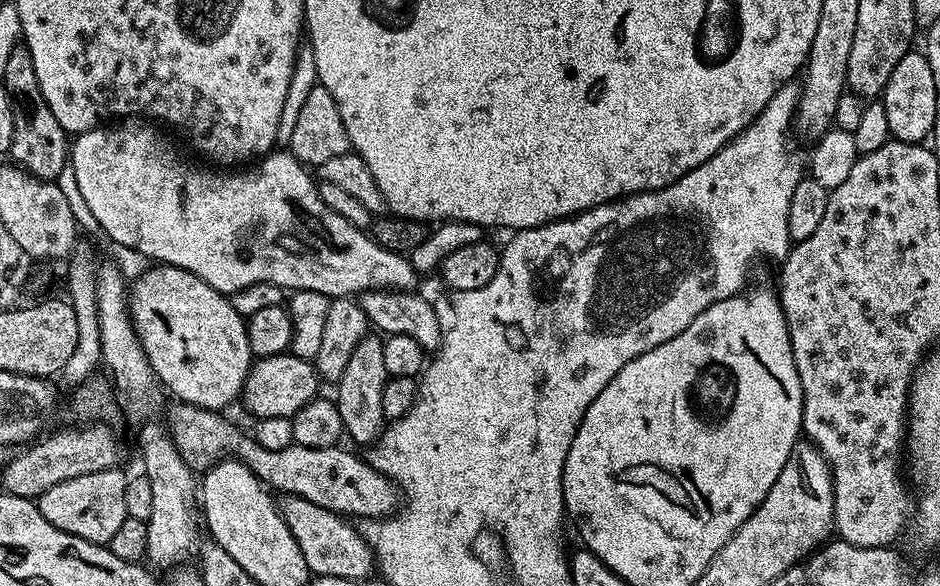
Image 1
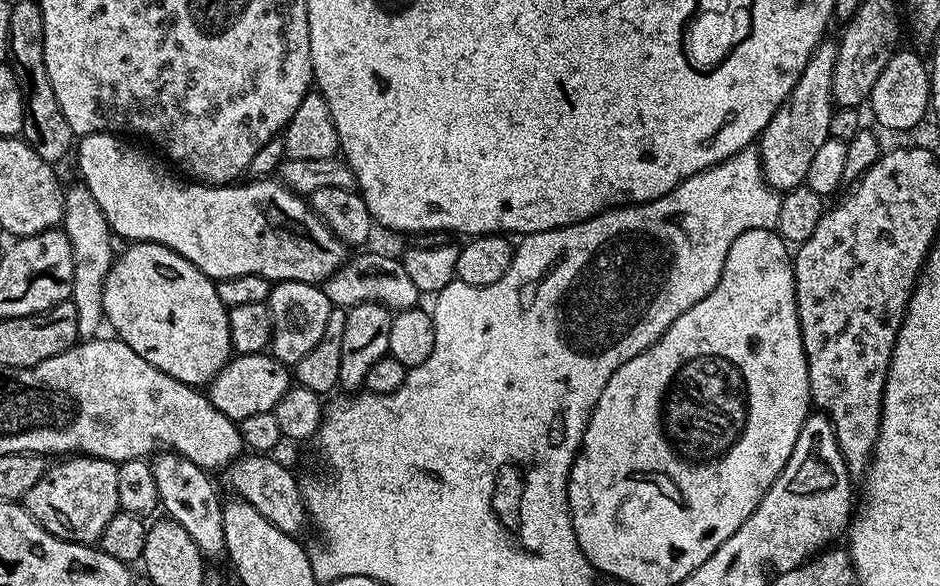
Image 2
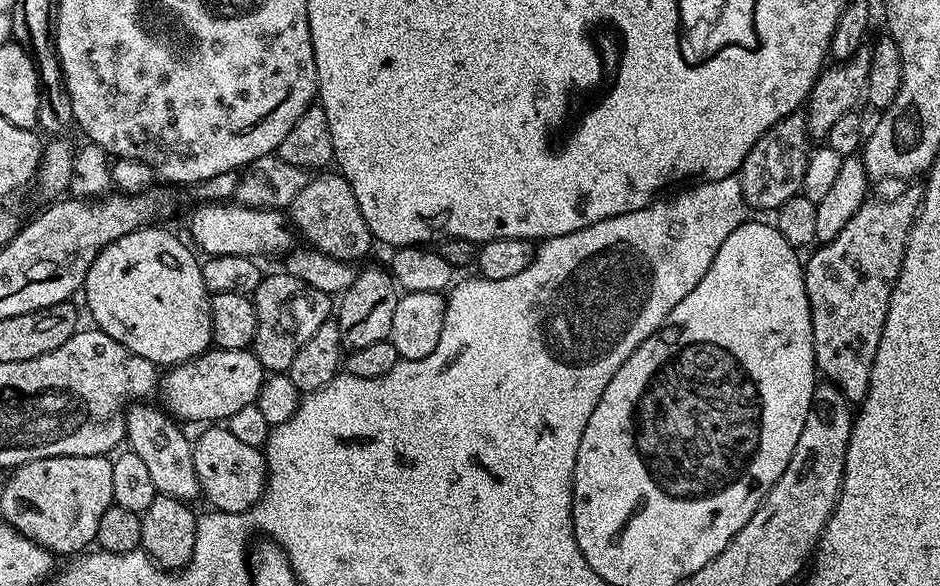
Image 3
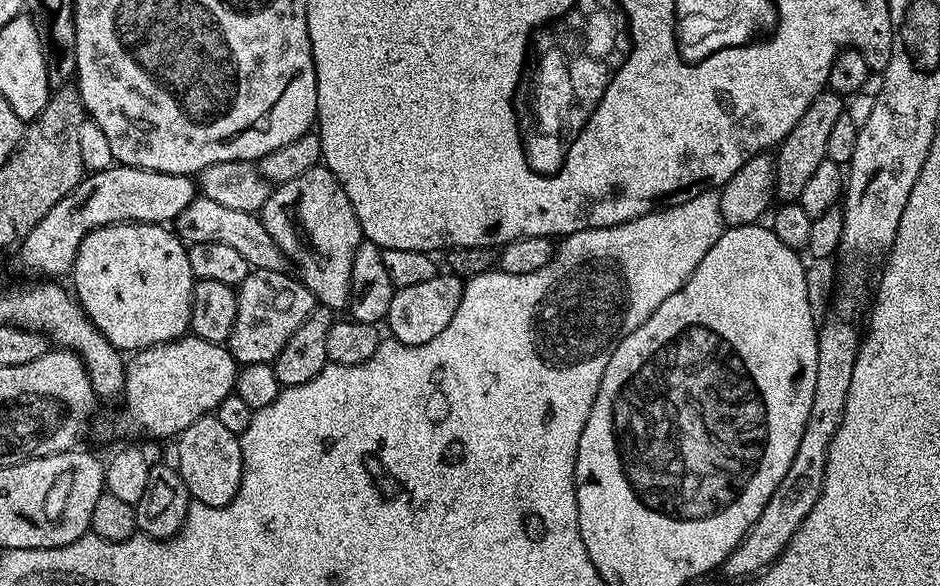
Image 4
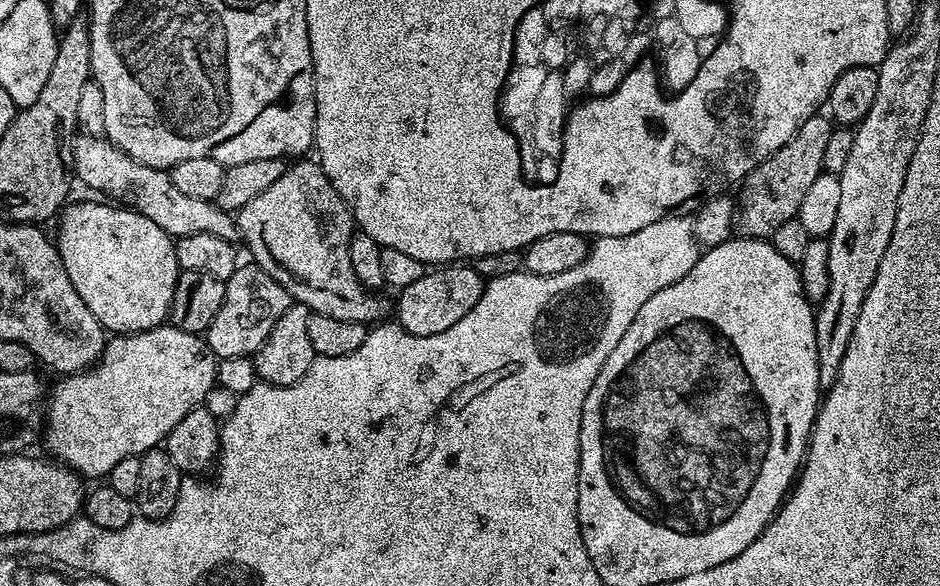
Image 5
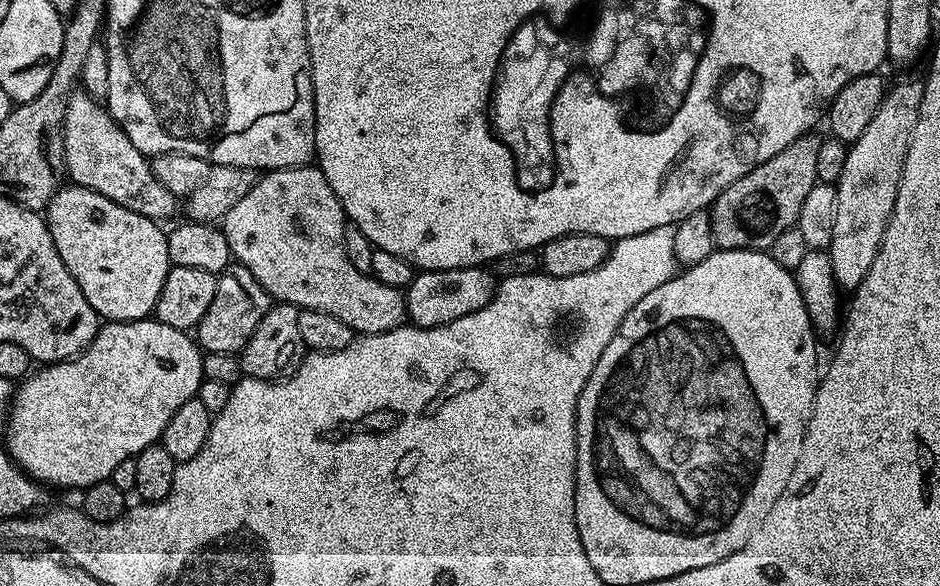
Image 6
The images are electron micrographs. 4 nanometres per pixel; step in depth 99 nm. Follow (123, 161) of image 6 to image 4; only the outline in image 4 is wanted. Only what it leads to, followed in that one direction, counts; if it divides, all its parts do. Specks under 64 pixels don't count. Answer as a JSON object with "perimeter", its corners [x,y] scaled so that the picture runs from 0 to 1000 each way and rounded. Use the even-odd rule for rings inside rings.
{"perimeter":[[[210,333],[209,340],[202,345],[202,352],[198,352],[198,358],[194,358],[187,369],[185,394],[193,410],[201,418],[215,413],[237,413],[248,427],[253,427],[253,433],[257,433],[257,440],[262,440],[265,459],[307,462],[306,437],[298,425],[296,413],[291,413],[291,406],[287,406],[287,399],[283,399],[283,386],[277,377],[273,363],[245,358],[233,345],[223,345],[223,338]]]}

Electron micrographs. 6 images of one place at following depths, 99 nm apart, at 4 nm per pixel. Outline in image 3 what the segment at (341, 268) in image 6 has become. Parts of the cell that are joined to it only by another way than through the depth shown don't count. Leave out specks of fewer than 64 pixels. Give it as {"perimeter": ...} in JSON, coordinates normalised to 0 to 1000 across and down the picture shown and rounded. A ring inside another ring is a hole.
{"perimeter":[[[353,290],[333,299],[304,358],[304,369],[310,387],[318,401],[320,396],[331,422],[351,440],[380,447],[398,418],[398,404],[389,386],[389,372],[385,372],[385,358],[381,358],[381,338],[377,338],[377,324],[372,324],[365,300]]]}

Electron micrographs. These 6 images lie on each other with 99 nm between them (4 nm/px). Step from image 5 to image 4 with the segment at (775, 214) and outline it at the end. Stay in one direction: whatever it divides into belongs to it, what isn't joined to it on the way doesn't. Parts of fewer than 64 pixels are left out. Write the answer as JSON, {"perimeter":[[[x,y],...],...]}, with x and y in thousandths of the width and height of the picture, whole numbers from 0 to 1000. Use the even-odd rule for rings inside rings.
{"perimeter":[[[884,154],[871,157],[866,174],[857,181],[857,195],[853,195],[845,222],[840,222],[840,229],[828,247],[823,271],[826,275],[826,334],[831,343],[846,343],[850,336],[853,317],[857,317],[857,311],[866,297],[866,290],[870,290],[870,283],[874,283],[874,276],[881,271],[879,247],[883,244],[883,222],[887,208],[891,208],[891,201],[899,196],[898,177],[900,177],[899,166],[893,164],[890,157]]]}

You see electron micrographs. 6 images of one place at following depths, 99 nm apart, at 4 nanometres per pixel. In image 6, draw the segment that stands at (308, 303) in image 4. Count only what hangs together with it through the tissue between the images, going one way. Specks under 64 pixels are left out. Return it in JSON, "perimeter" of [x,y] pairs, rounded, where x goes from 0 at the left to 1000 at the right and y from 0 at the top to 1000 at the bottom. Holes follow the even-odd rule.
{"perimeter":[[[250,447],[230,473],[230,493],[228,495],[228,515],[215,536],[213,551],[206,561],[206,578],[217,601],[245,601],[254,602],[260,587],[270,570],[274,549],[287,524],[285,497],[270,474],[264,461]]]}

